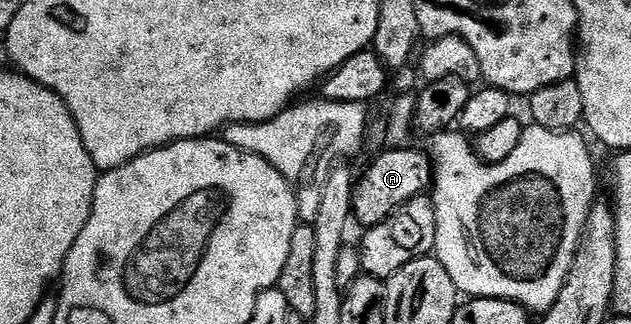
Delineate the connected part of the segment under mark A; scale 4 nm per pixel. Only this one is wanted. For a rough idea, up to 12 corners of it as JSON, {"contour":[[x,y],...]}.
{"contour":[[394,146],[354,186],[353,219],[384,222],[429,193],[425,151]]}

